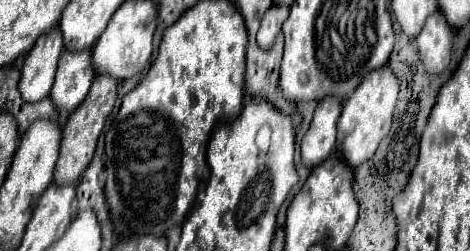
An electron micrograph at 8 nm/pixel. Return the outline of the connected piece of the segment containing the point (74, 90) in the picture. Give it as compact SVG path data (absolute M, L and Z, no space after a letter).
M64 50L64 54L60 56L56 80L50 90L50 98L56 110L66 110L70 114L86 98L90 84L96 76L90 58L92 58L90 50L82 52Z

